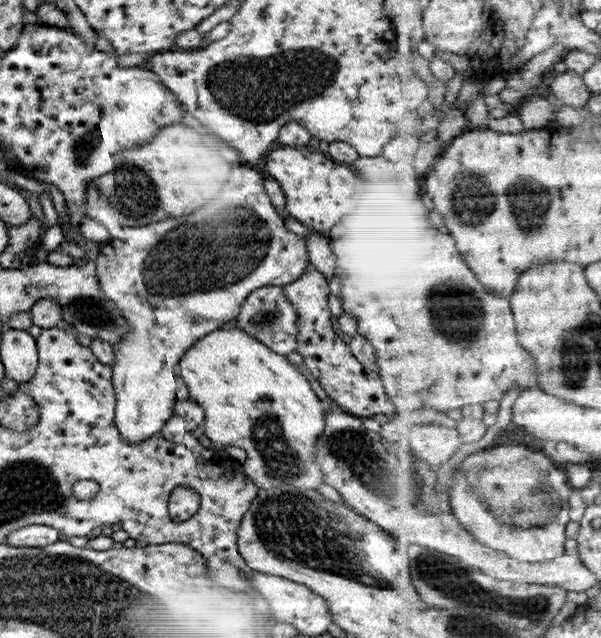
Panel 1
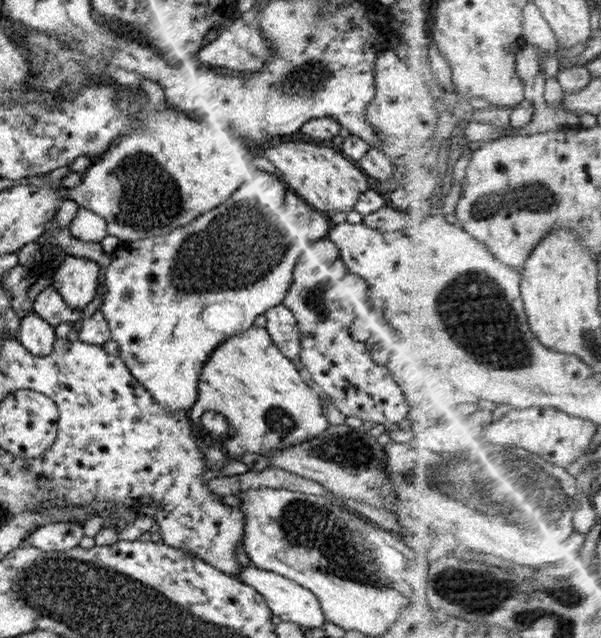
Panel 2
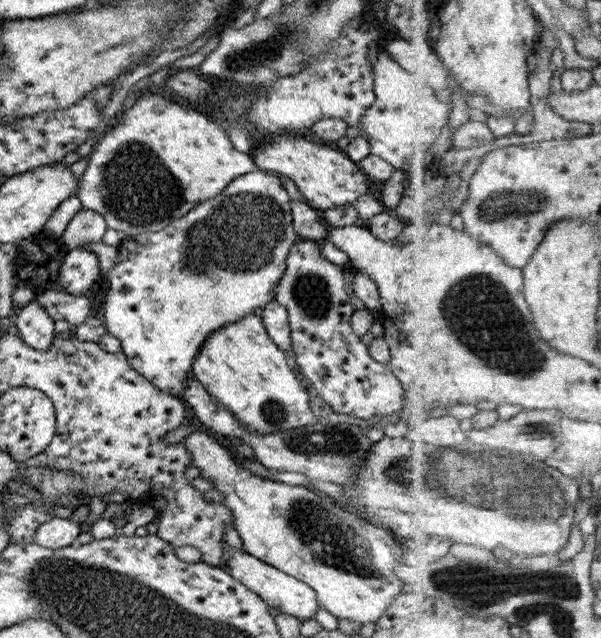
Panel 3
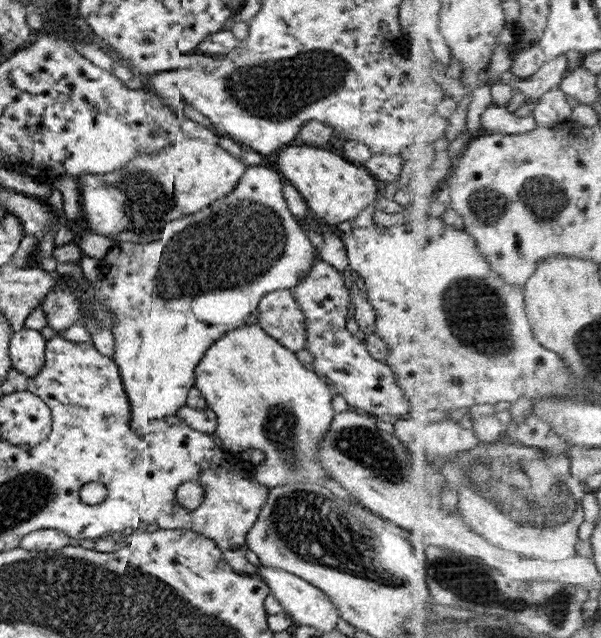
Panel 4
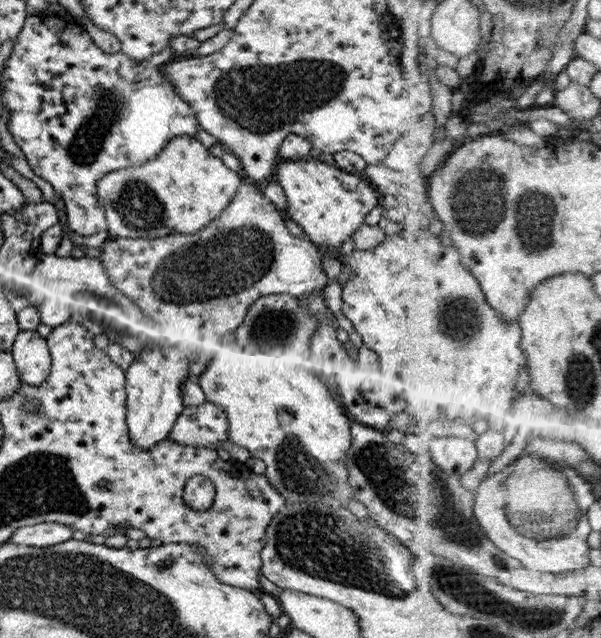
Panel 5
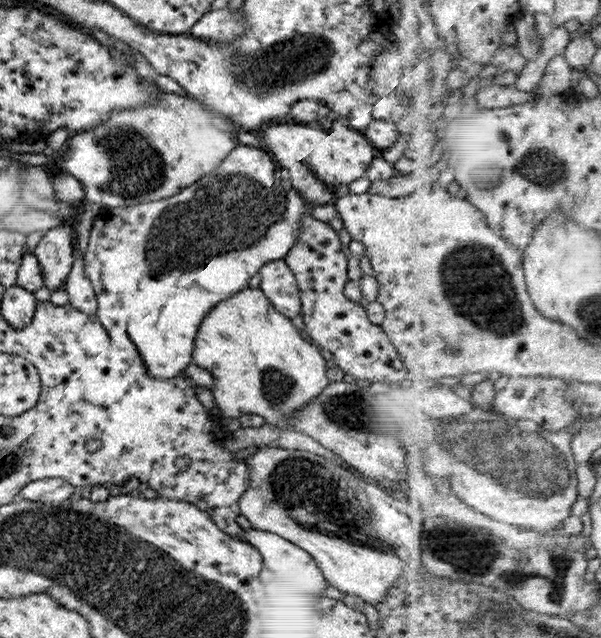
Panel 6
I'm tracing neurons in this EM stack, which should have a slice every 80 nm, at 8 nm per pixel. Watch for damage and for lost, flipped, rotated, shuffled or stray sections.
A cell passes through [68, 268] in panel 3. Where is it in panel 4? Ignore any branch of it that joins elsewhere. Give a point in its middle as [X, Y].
[62, 308]

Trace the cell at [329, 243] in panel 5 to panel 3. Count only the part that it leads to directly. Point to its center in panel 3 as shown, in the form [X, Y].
[327, 178]

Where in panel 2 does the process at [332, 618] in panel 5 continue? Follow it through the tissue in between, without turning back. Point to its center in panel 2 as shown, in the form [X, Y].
[293, 604]

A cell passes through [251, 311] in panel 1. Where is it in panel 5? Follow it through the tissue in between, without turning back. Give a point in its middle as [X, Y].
[279, 327]

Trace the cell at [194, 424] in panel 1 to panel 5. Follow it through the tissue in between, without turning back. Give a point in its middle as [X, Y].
[204, 426]

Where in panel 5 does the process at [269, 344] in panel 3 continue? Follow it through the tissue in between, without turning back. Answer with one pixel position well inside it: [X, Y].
[292, 422]

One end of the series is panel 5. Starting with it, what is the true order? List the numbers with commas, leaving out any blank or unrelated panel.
5, 1, 4, 6, 2, 3

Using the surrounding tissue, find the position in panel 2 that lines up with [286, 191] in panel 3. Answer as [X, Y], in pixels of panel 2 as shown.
[282, 187]

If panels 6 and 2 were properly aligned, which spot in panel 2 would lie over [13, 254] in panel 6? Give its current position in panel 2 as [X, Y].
[29, 289]

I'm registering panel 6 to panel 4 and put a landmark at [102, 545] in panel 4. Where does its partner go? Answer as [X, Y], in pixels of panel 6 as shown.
[100, 496]

